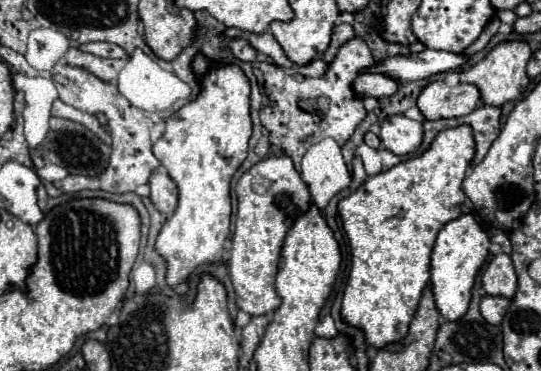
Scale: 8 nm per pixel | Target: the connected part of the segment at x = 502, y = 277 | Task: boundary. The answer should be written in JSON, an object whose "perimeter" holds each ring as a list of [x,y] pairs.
{"perimeter":[[[506,253],[496,255],[488,263],[488,267],[482,275],[482,287],[488,295],[502,295],[508,299],[514,297],[514,293],[518,289],[518,275],[514,271],[510,255],[506,255]]]}

